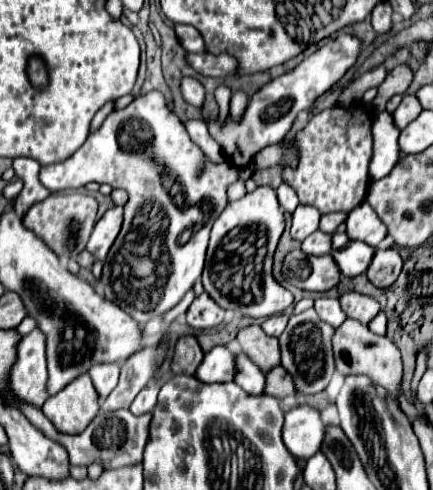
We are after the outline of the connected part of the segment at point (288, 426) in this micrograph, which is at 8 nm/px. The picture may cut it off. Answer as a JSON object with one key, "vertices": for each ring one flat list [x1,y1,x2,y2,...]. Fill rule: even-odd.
{"vertices":[[300,405,290,411,284,421,282,437,294,457,310,459,320,451,326,437,326,425,320,419,320,411,310,405]]}

